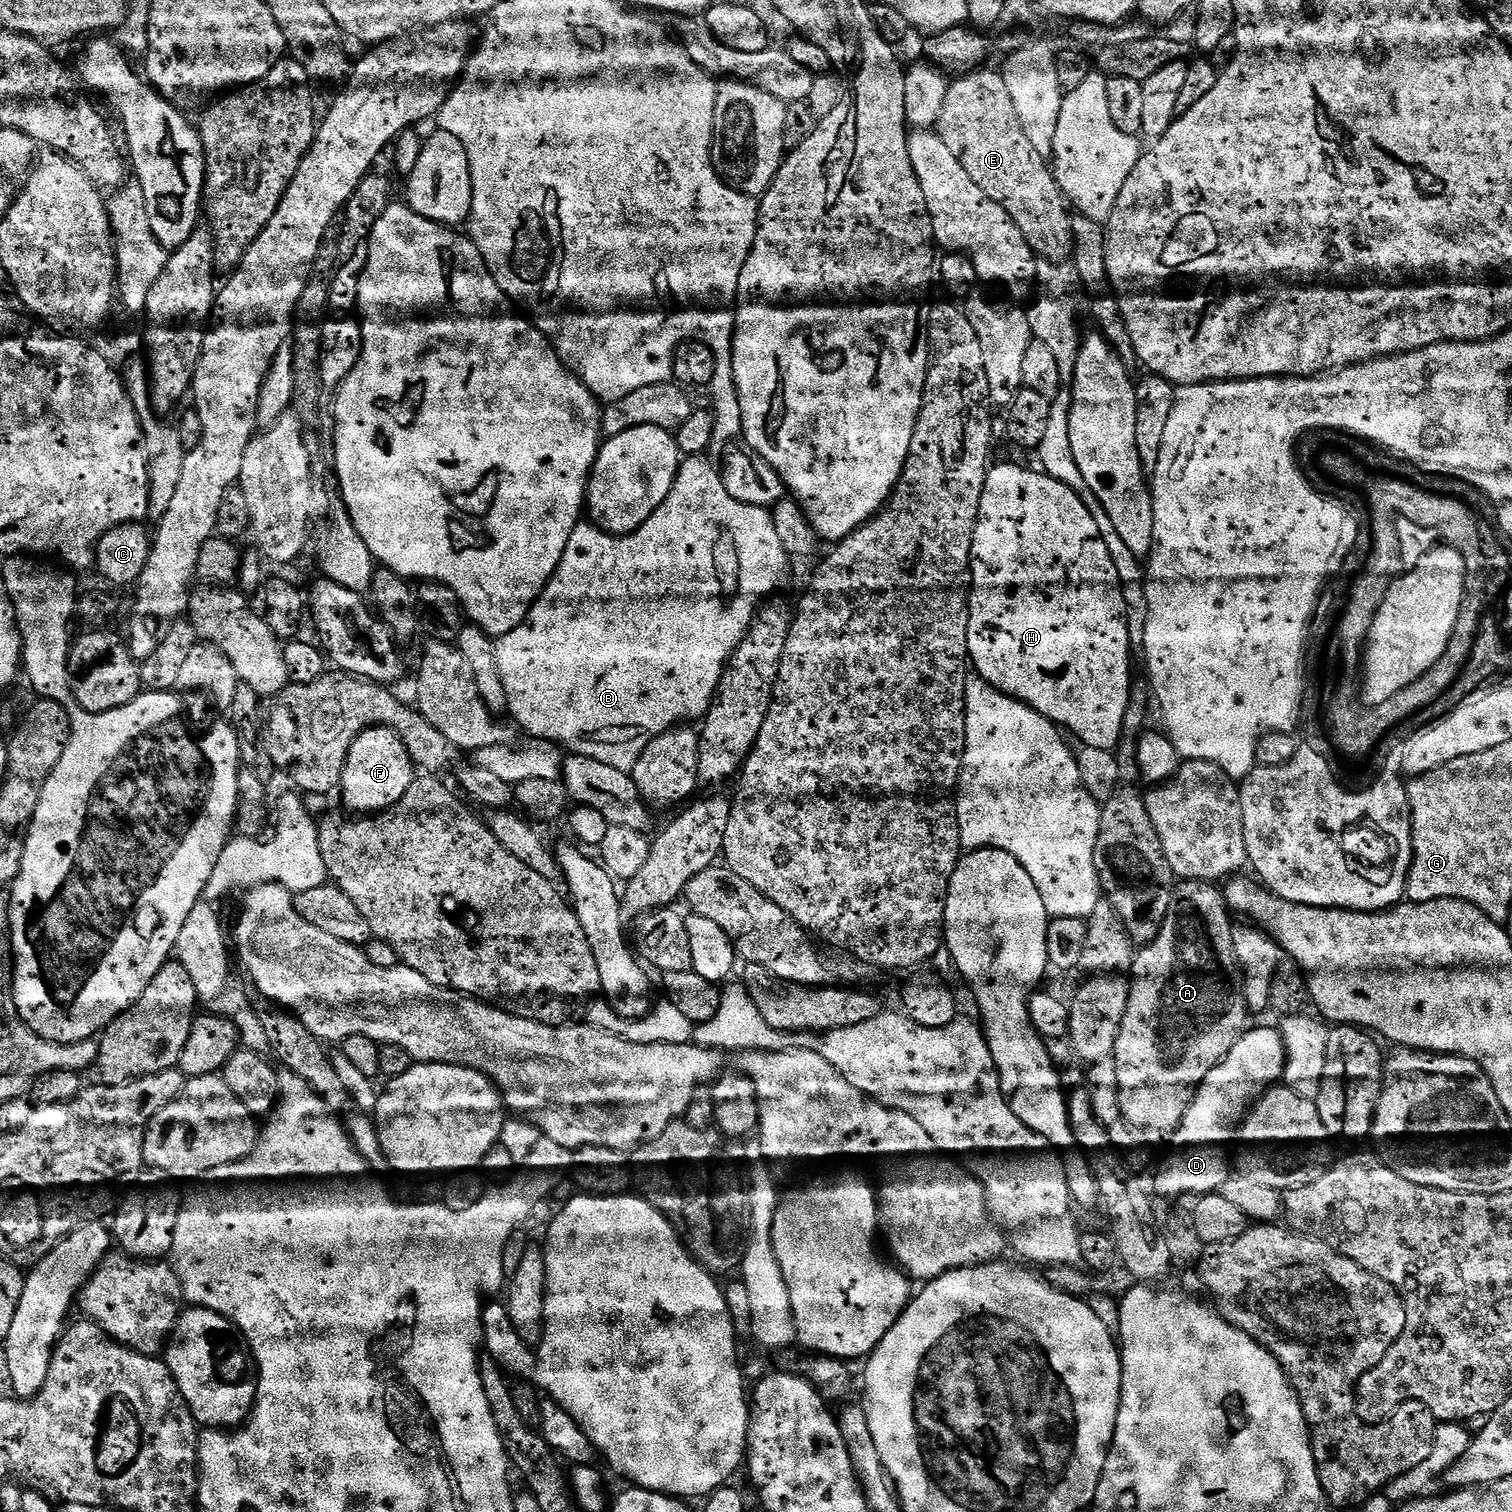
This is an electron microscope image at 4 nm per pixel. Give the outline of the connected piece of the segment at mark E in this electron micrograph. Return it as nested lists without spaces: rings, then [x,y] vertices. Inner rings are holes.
[[[977,70],[969,72],[966,76],[953,79],[948,85],[946,102],[942,102],[942,114],[938,118],[935,131],[940,133],[942,142],[950,146],[954,158],[962,162],[962,170],[982,186],[986,198],[998,202],[1010,218],[1022,230],[1028,245],[1037,257],[1045,261],[1064,262],[1064,259],[1073,255],[1072,247],[1072,218],[1070,205],[1063,190],[1058,186],[1056,173],[1050,167],[1049,161],[1044,159],[1034,145],[1026,138],[1026,133],[1022,130],[1022,122],[1019,121],[1018,113],[1014,110],[1013,99],[1010,90],[1006,88],[999,71],[984,72],[988,70]]]

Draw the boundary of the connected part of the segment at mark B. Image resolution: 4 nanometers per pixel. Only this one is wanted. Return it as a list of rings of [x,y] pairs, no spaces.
[[[712,464],[704,468],[704,484],[677,482],[670,490],[666,502],[662,502],[662,506],[654,510],[652,517],[638,531],[628,536],[611,536],[591,522],[576,524],[574,534],[570,534],[570,542],[566,542],[566,554],[562,554],[558,570],[536,599],[535,606],[519,626],[510,630],[510,634],[495,641],[498,674],[502,674],[502,686],[506,686],[510,716],[516,719],[516,724],[522,731],[537,736],[537,741],[559,744],[569,753],[598,758],[598,762],[606,762],[606,766],[631,773],[632,767],[636,765],[646,746],[654,742],[654,738],[685,722],[699,721],[707,714],[729,658],[752,627],[752,619],[756,617],[762,602],[775,597],[772,595],[783,586],[784,579],[788,576],[788,563],[790,557],[778,538],[778,530],[774,530],[771,511],[743,504],[732,498],[724,484],[721,469]]]

